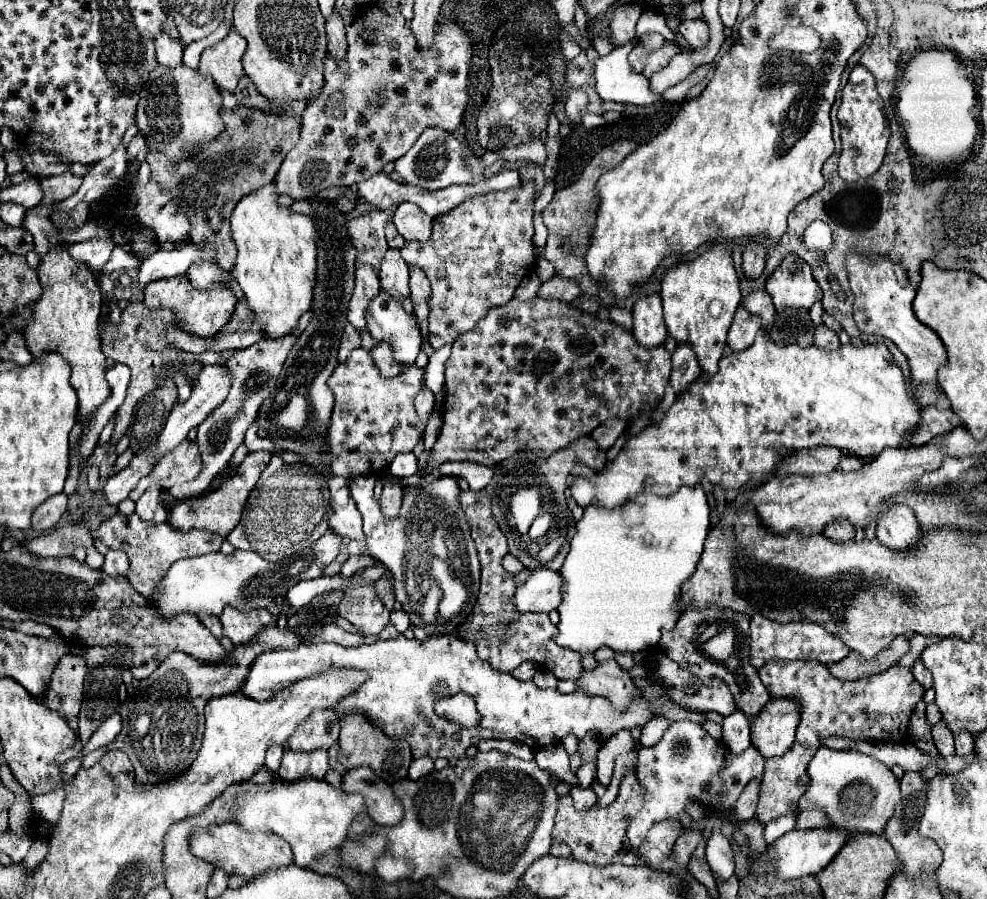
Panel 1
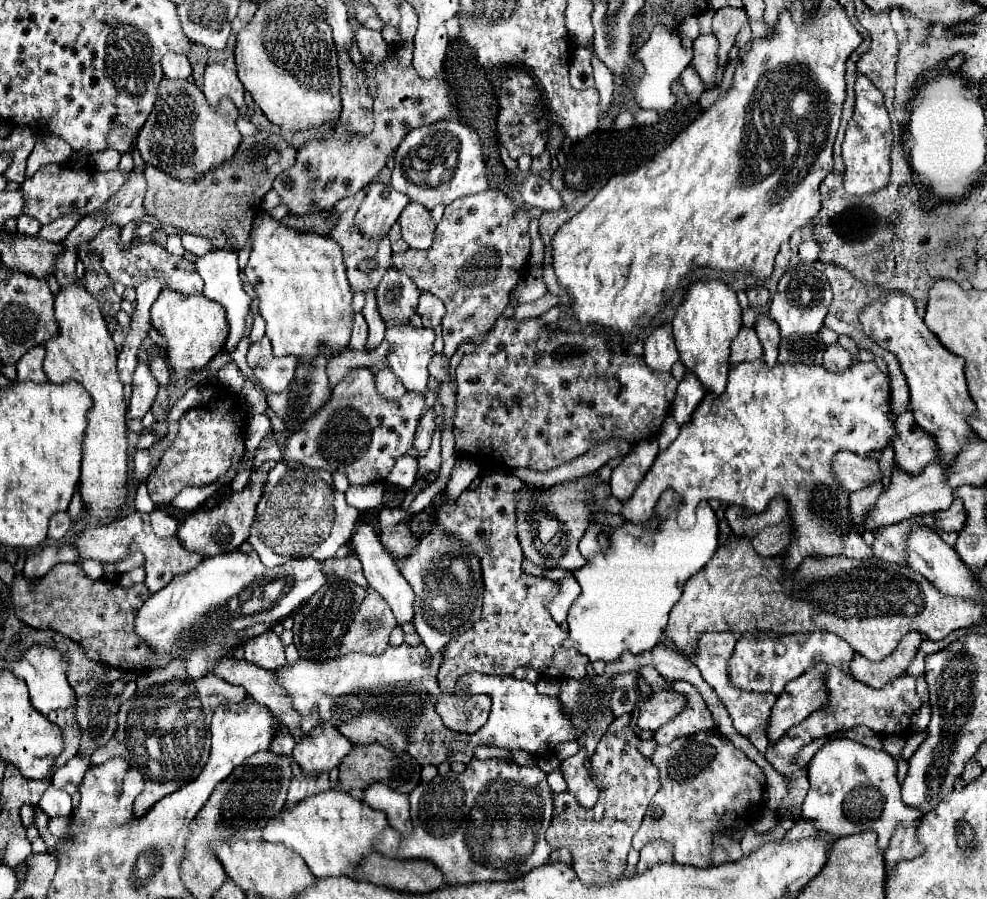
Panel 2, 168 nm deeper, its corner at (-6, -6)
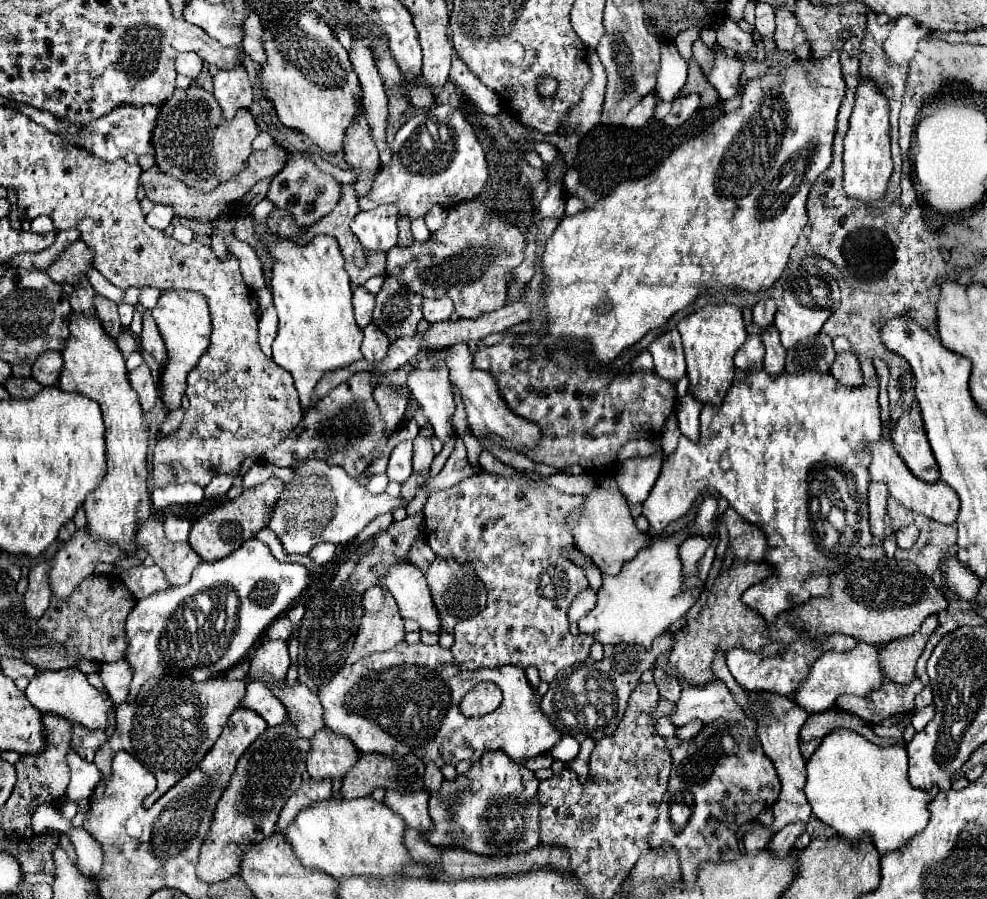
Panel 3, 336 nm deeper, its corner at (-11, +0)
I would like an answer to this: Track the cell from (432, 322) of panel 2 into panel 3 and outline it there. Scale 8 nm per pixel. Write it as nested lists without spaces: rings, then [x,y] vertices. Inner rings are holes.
[[[443,297],[443,299],[425,299],[423,301],[423,317],[429,323],[447,321],[451,313],[453,313],[453,301],[447,299],[447,297]]]

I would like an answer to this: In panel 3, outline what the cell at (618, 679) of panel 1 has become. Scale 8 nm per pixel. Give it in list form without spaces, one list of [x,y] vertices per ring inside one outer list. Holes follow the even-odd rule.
[[[709,681],[707,685],[683,685],[681,699],[675,703],[675,711],[667,715],[667,719],[681,727],[693,719],[703,723],[711,723],[717,719],[739,721],[747,717],[747,713],[733,701],[731,691],[721,681]]]

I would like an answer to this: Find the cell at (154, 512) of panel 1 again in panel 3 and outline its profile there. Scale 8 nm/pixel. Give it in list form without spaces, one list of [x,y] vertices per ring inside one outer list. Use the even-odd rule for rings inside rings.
[[[169,515],[163,523],[165,527],[165,537],[171,539],[171,541],[187,541],[187,535],[189,535],[189,529],[191,529],[191,523],[187,519],[179,519],[175,515]]]

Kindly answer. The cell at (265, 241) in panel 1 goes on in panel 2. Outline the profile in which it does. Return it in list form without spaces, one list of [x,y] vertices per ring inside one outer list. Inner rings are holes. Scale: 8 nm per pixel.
[[[264,215],[258,225],[252,229],[252,253],[244,275],[248,283],[254,285],[256,295],[260,297],[260,315],[266,321],[266,335],[272,341],[272,353],[276,357],[294,355],[300,363],[312,361],[322,353],[320,347],[326,345],[330,355],[336,355],[348,349],[352,333],[352,293],[344,271],[342,249],[330,237],[316,233],[298,233],[280,225],[276,219]]]

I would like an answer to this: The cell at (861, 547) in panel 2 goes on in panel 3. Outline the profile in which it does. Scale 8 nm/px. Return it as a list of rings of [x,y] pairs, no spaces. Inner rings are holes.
[[[867,545],[859,551],[859,557],[861,559],[869,559],[869,561],[875,561],[875,559],[881,559],[885,555],[883,547],[881,545]]]

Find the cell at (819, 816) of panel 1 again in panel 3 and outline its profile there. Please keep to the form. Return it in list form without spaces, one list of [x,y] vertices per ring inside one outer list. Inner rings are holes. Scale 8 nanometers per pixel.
[[[791,823],[787,827],[783,827],[769,843],[769,849],[777,855],[789,855],[795,841],[805,833],[807,829],[807,823]]]

